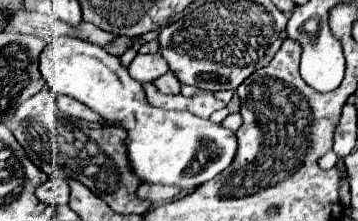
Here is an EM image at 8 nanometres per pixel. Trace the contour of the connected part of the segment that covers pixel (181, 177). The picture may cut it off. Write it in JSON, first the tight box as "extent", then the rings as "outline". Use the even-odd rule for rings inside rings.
{"extent":[41,37,237,189],"outline":[[[61,37],[61,39],[49,41],[41,53],[41,73],[49,89],[55,94],[75,97],[77,101],[97,111],[109,123],[119,123],[119,127],[127,129],[129,161],[133,165],[135,175],[145,183],[163,183],[163,185],[177,185],[181,189],[193,189],[223,173],[235,159],[237,137],[233,131],[187,111],[165,111],[149,105],[141,83],[131,79],[129,71],[121,67],[119,57],[109,55],[99,45],[81,41],[77,37]]]}

